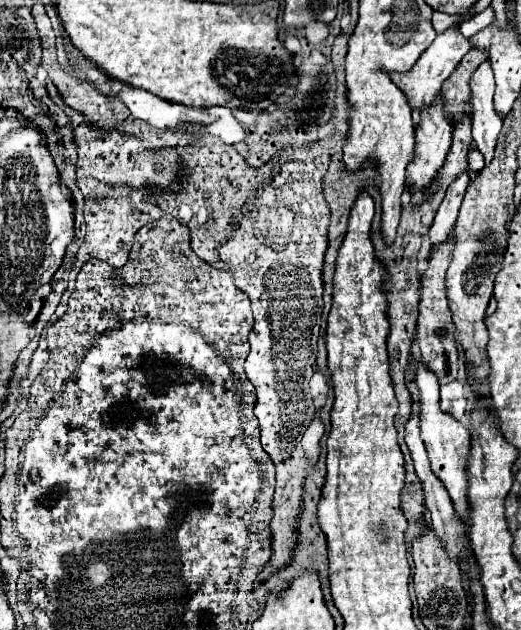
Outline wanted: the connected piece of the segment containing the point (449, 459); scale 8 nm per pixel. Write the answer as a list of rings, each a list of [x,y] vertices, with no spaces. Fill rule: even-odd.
[[[417,361],[417,373],[415,373],[415,385],[419,389],[419,429],[421,439],[425,443],[425,449],[431,459],[433,473],[443,481],[445,489],[449,491],[449,497],[461,517],[467,517],[467,509],[463,509],[463,501],[467,501],[467,473],[463,473],[463,461],[467,461],[467,441],[469,441],[469,429],[461,425],[453,415],[443,413],[439,407],[439,377],[435,371],[431,371],[423,361]]]

